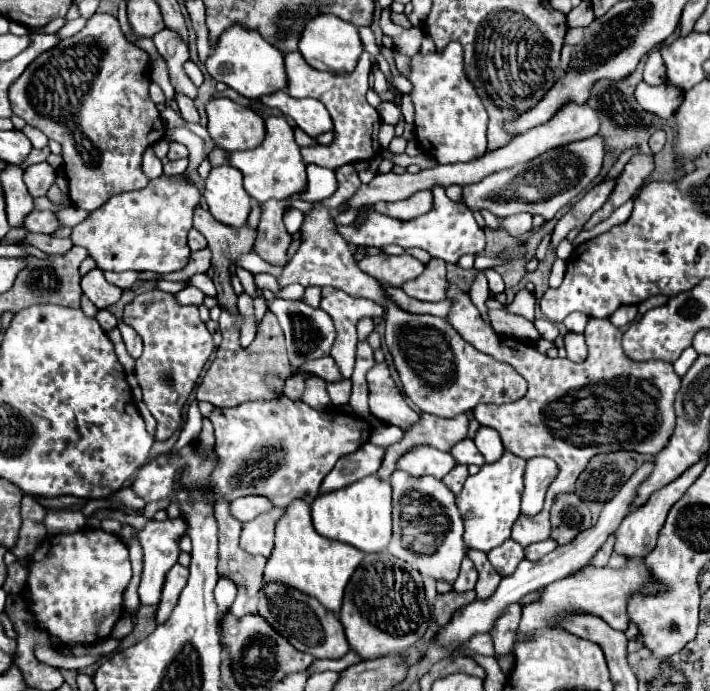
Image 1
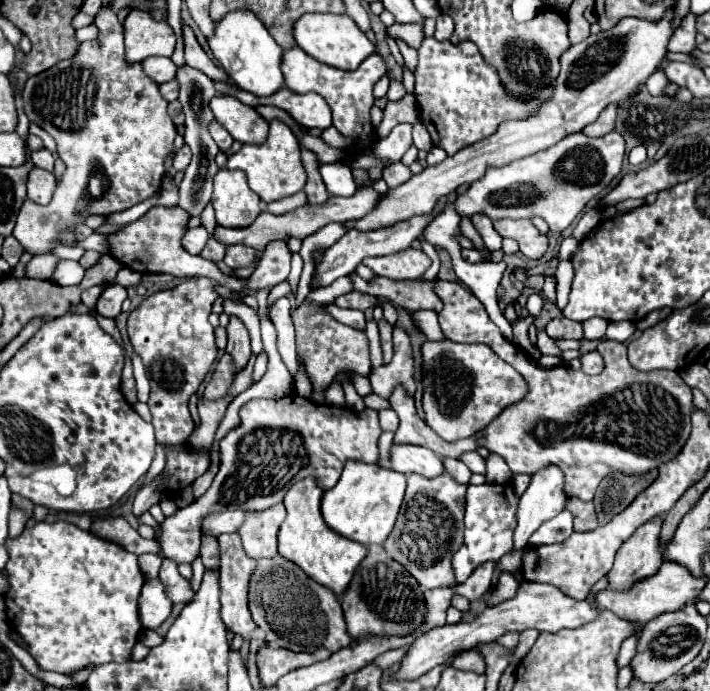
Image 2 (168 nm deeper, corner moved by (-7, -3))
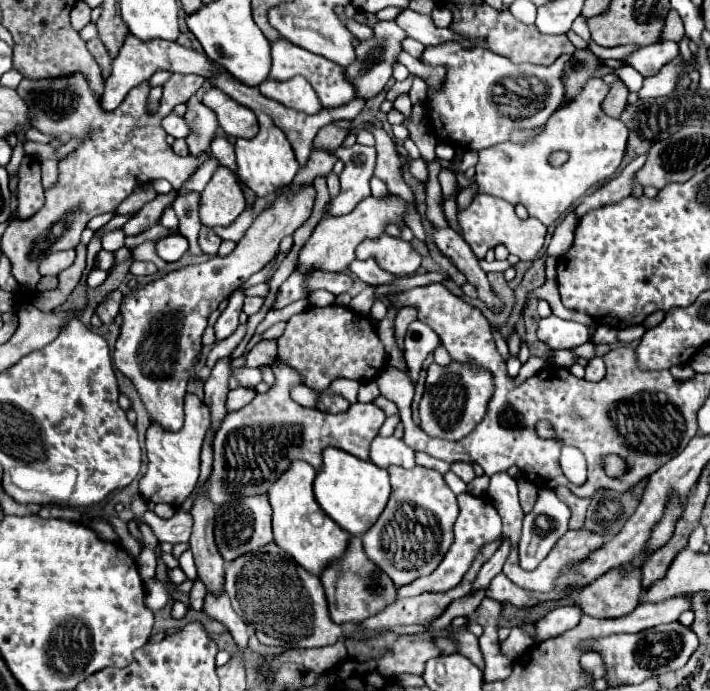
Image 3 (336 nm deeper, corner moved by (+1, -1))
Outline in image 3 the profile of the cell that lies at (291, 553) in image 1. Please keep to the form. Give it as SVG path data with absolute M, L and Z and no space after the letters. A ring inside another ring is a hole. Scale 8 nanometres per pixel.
M293 461L291 467L273 483L267 497L273 507L273 535L275 543L289 553L303 569L313 575L323 573L329 563L339 561L349 545L349 533L343 531L331 517L327 517L315 501L313 481L317 471L305 461Z

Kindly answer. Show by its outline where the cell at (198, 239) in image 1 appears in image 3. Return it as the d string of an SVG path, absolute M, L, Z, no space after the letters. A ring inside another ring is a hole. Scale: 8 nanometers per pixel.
M175 233L175 235L169 235L169 237L165 237L165 239L159 239L155 249L157 249L157 255L159 255L163 261L173 263L173 261L181 259L181 255L187 251L187 247L189 247L189 241L187 241L183 235Z

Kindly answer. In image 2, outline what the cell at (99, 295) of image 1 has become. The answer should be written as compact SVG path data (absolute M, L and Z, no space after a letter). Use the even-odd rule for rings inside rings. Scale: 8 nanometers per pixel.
M111 285L101 293L97 301L97 313L109 319L115 319L121 313L121 305L125 299L127 299L127 289L121 285Z

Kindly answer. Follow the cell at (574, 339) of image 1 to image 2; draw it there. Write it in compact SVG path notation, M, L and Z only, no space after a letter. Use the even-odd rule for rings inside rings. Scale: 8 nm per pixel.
M597 351L581 355L581 365L583 365L583 371L585 371L587 375L599 375L599 373L603 371L603 367L605 367L603 357L601 357Z

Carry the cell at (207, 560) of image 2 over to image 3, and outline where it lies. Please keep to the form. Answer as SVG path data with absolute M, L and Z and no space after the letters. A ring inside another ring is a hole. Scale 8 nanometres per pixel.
M197 577L197 579L195 579L195 585L193 585L191 593L189 593L191 607L197 609L197 611L201 611L201 609L203 609L203 597L205 597L205 585L203 585L203 581Z

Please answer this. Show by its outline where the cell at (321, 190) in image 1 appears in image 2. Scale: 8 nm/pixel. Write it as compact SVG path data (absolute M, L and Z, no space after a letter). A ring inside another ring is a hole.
M345 163L321 165L321 175L323 175L323 181L327 185L329 195L349 197L357 191L357 183L353 179L353 173Z

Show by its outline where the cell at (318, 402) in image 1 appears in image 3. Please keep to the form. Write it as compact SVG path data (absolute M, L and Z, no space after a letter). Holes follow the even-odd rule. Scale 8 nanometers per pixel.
M341 305L307 307L303 313L293 315L287 321L285 333L279 337L277 345L279 357L303 373L307 387L321 393L317 409L329 413L344 412L350 407L343 397L331 393L329 383L335 377L371 381L385 365L385 349L373 323L365 315L359 315Z

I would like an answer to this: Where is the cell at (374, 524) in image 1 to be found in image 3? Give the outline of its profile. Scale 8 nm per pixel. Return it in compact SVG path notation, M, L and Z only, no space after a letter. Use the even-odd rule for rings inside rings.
M327 447L323 451L323 463L325 465L317 473L313 483L317 503L343 531L347 531L353 537L361 537L365 529L369 529L369 525L377 521L379 513L385 509L389 501L391 485L387 469L381 469L371 461L357 459L355 455L349 455L335 447Z

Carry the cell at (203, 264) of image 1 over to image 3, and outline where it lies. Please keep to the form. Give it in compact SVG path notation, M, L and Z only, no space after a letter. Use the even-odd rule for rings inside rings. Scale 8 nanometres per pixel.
M203 227L201 233L199 233L199 245L201 245L203 253L207 253L207 255L217 255L217 249L219 249L219 245L221 245L221 239L213 233L213 229Z

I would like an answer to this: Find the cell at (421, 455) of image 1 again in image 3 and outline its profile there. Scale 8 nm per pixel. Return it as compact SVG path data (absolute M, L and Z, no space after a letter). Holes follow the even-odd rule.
M375 437L371 443L371 461L377 467L389 467L389 465L401 465L405 469L415 467L415 451L409 449L401 439L397 437Z

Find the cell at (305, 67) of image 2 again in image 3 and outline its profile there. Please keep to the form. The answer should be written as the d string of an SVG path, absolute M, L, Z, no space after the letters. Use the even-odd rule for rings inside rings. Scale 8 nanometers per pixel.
M279 39L271 47L273 47L273 67L271 67L271 73L269 73L271 79L289 81L295 75L305 77L311 83L311 87L317 91L321 105L325 109L337 109L337 107L341 107L341 105L345 105L345 103L349 103L357 97L357 87L349 81L349 77L345 77L345 69L341 65L333 65L333 61L327 61L321 55L309 53L309 51L289 43L287 39Z

